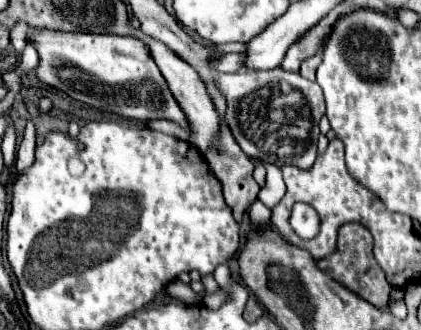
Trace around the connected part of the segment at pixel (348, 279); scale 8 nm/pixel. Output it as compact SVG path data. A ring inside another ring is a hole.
M347 223L338 231L337 251L333 256L327 256L325 260L321 260L317 266L333 280L341 282L347 290L355 292L357 296L361 296L363 300L371 302L377 308L385 308L389 302L389 292L391 292L391 284L387 282L383 270L379 268L379 264L373 258L373 237L369 230L359 223ZM341 270L341 274L339 274ZM359 276L359 280L357 280Z

